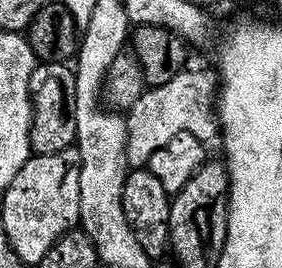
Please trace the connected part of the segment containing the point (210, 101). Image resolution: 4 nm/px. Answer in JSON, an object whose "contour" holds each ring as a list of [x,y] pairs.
{"contour":[[[193,68],[176,72],[173,78],[169,78],[169,82],[148,87],[141,94],[141,98],[137,98],[137,102],[133,102],[133,106],[126,109],[127,145],[125,154],[128,169],[144,167],[148,158],[153,154],[153,150],[161,150],[161,146],[165,146],[165,142],[169,142],[169,138],[177,138],[177,134],[188,132],[193,134],[193,138],[204,142],[210,142],[214,136],[216,139],[220,135],[221,129],[217,119],[216,73],[214,71],[206,72],[203,68]]]}

